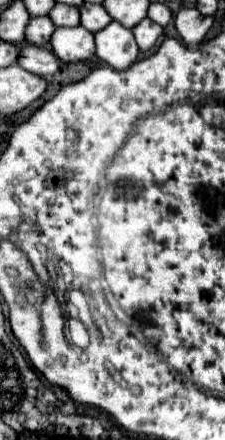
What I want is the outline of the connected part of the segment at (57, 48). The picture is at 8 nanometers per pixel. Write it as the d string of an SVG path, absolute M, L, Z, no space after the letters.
M57 27L51 35L51 51L63 61L85 61L95 55L93 33L79 27Z

